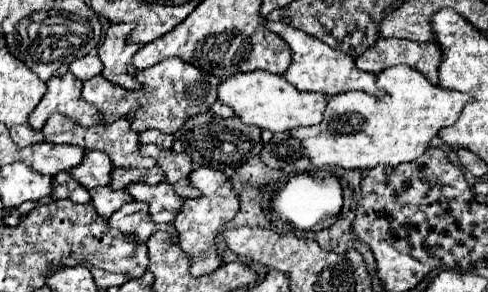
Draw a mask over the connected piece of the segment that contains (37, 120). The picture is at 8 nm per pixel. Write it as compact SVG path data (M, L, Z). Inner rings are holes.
M67 72L61 78L57 76L49 78L45 96L35 106L35 110L29 114L31 130L41 130L47 118L57 112L71 118L77 126L83 126L83 128L95 126L97 122L101 124L103 118L97 112L97 108L93 108L81 98L81 86L83 82L77 80L71 72Z

